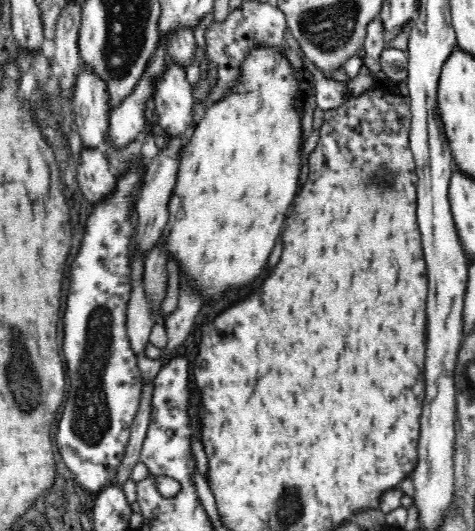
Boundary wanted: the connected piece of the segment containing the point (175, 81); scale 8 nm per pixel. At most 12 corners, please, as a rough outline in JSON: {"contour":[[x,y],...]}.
{"contour":[[170,61],[155,77],[154,128],[167,137],[196,127],[186,68]]}

